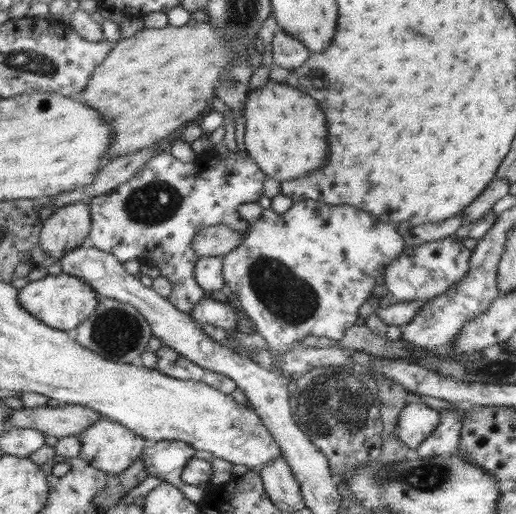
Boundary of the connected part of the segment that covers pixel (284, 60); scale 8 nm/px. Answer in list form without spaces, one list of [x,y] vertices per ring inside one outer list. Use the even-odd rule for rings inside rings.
[[[278,29],[272,40],[272,61],[284,69],[298,69],[308,63],[311,51],[290,33]]]

